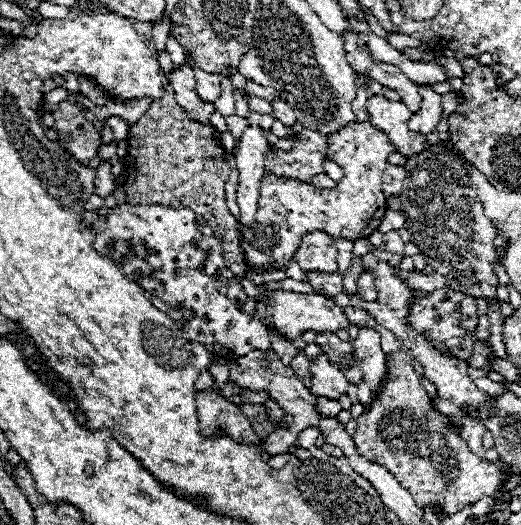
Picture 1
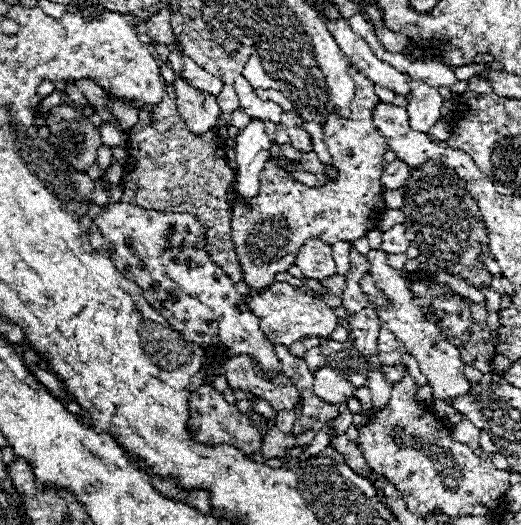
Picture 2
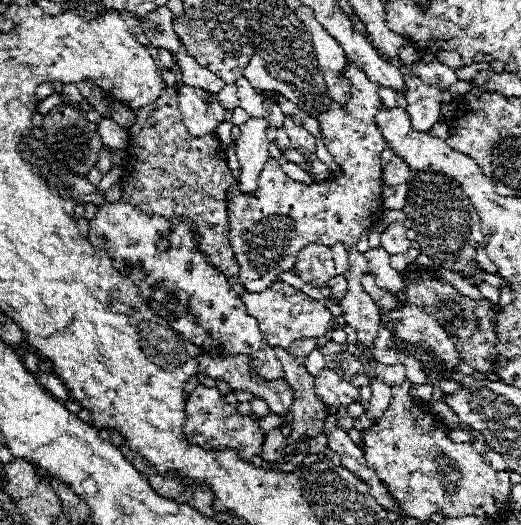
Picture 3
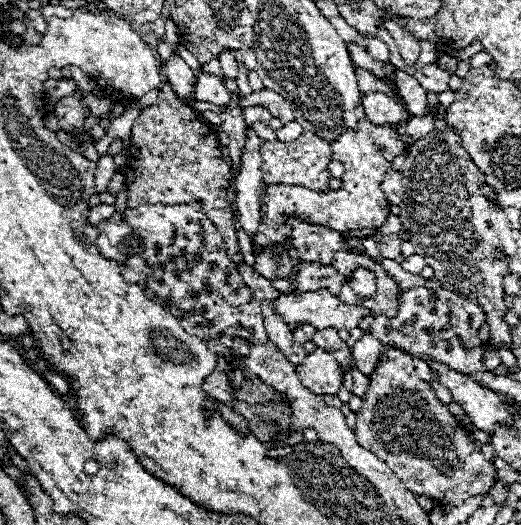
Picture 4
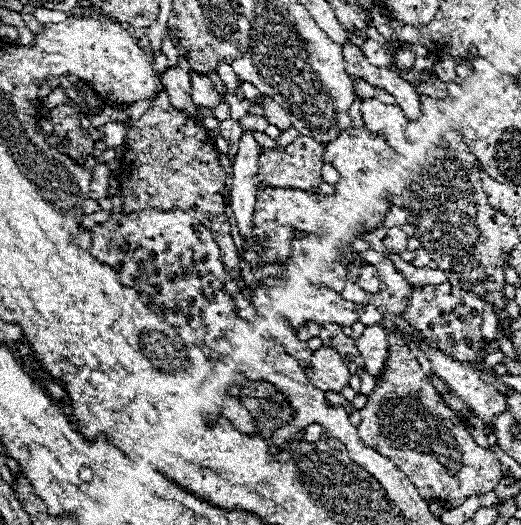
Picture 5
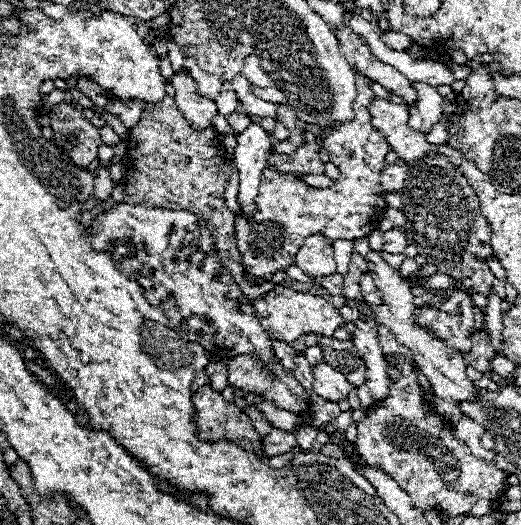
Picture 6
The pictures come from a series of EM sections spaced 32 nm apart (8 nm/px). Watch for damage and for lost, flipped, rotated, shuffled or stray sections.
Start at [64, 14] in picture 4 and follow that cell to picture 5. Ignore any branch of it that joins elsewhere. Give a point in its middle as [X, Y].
[44, 16]

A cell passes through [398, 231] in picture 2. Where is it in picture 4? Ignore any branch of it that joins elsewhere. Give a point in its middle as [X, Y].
[390, 247]

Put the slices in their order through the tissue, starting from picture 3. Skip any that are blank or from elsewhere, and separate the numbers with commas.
3, 2, 6, 1, 5, 4

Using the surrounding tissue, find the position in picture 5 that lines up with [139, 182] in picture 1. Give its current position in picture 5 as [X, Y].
[135, 187]

